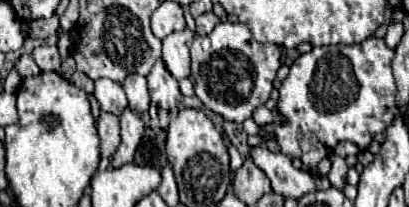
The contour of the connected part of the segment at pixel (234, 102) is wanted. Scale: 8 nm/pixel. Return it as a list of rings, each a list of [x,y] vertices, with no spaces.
[[[221,22],[211,34],[195,36],[191,46],[191,82],[197,98],[231,122],[251,118],[253,110],[267,102],[279,66],[279,48],[275,44],[259,44],[241,22]]]

